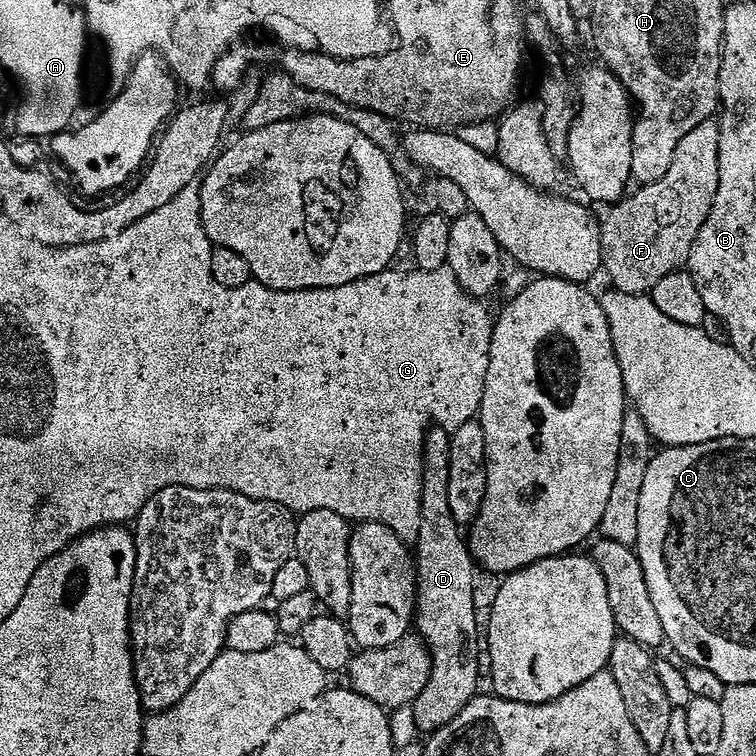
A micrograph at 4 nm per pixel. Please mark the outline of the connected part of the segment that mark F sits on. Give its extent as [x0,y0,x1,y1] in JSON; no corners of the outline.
[600,122,720,296]

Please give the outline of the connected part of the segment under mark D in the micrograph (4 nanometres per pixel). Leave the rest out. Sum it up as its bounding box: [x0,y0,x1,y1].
[411,430,480,734]

